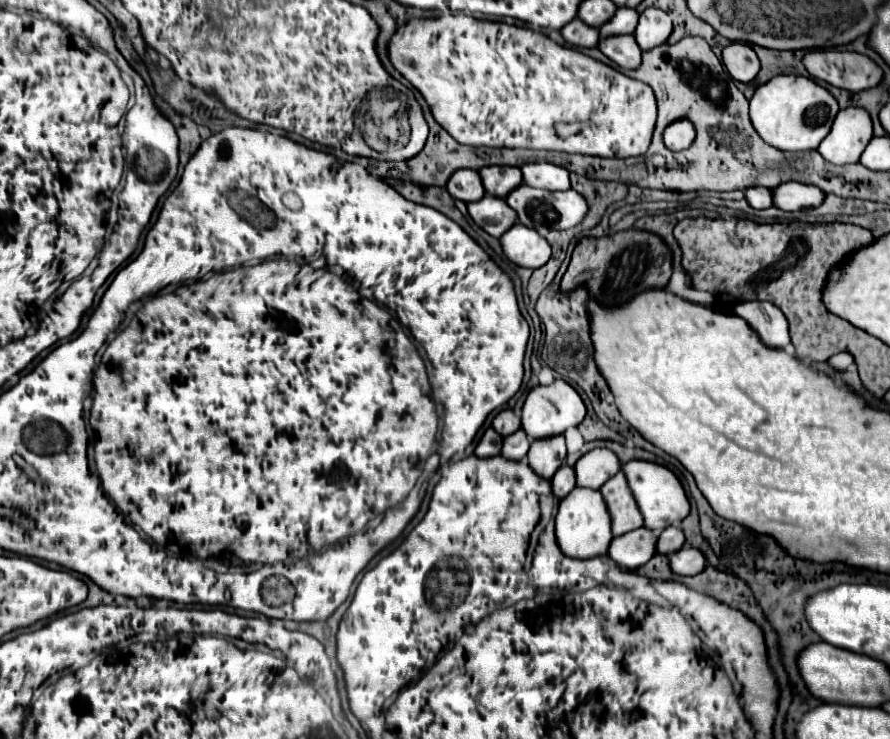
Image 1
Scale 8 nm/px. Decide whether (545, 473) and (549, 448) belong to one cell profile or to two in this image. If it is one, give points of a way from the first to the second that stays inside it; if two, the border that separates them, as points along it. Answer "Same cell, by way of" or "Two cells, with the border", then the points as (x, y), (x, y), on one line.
Same cell, by way of (548, 461)

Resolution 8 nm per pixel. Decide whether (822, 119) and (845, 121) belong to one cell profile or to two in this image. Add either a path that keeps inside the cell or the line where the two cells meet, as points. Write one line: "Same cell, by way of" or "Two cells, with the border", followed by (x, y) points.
Two cells, with the border (817, 150), (824, 137), (830, 132), (839, 110)

